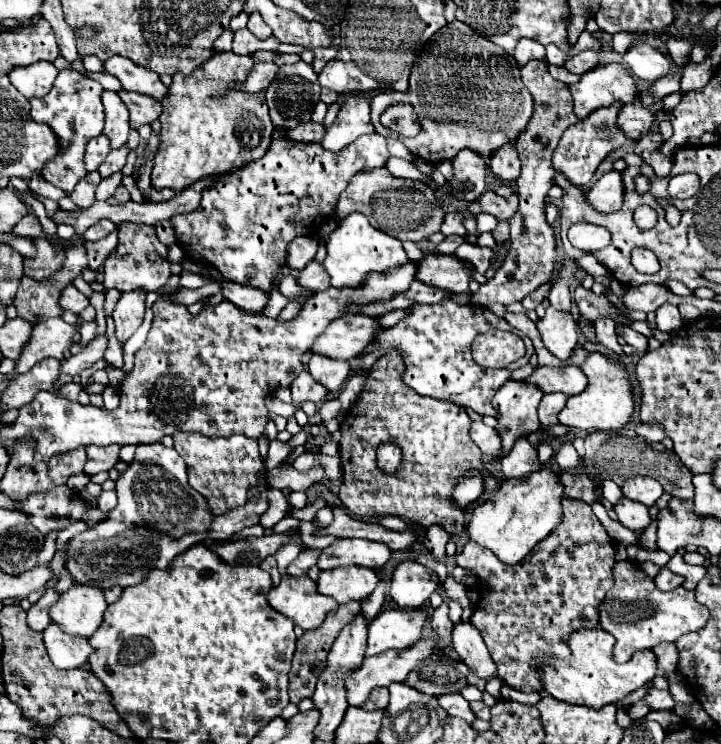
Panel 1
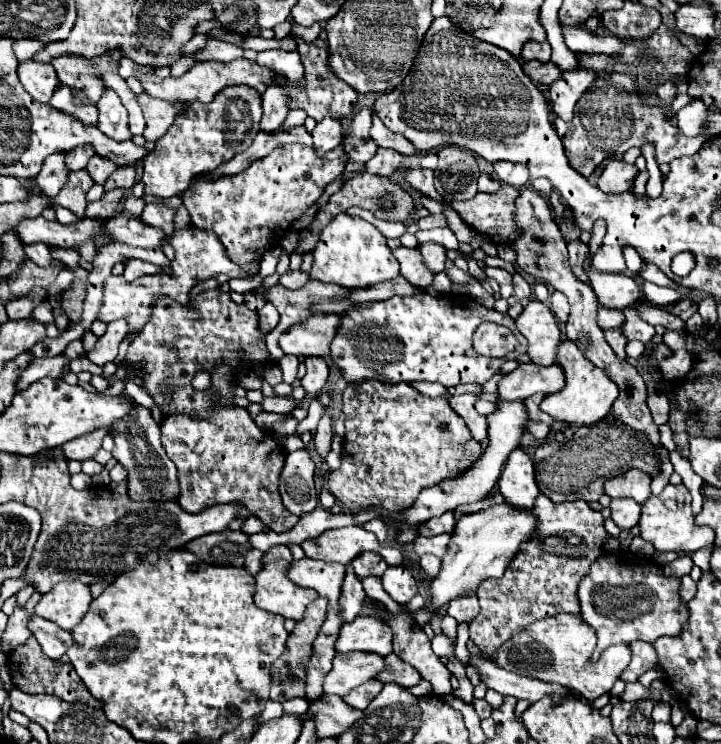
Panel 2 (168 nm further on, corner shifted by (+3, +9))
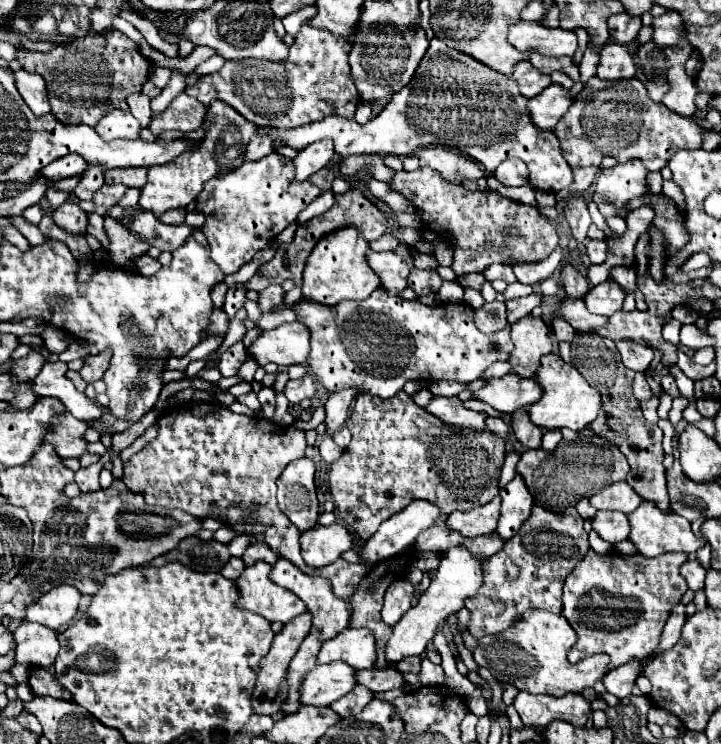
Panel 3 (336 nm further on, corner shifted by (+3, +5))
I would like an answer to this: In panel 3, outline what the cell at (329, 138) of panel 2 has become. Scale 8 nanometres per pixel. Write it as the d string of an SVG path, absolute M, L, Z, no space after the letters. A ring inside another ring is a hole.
M322 139L322 141L310 143L304 151L300 151L292 159L294 167L296 167L296 179L306 181L310 175L314 175L322 167L330 165L332 159L334 159L334 147L330 145L330 141Z

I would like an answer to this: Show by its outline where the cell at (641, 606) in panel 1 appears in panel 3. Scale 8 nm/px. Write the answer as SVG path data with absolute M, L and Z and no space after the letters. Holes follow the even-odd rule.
M590 549L586 557L572 569L572 573L564 581L562 615L566 617L566 621L572 625L572 629L578 635L578 641L568 651L568 661L578 663L586 655L606 653L610 657L608 669L616 669L620 665L630 663L632 659L646 659L656 649L672 607L680 601L680 597L688 589L686 581L680 575L680 567L686 561L688 561L686 553L662 553L660 557L646 559L640 553L600 555Z

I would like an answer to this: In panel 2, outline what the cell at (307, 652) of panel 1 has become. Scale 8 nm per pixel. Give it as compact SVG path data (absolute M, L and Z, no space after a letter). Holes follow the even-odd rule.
M318 597L314 603L308 605L304 619L298 621L294 631L290 633L290 641L286 643L286 653L282 653L282 657L274 663L274 669L272 669L274 685L270 687L270 697L274 701L284 703L284 701L288 701L292 697L304 697L306 695L306 681L302 681L300 673L302 673L302 667L310 661L310 657L314 653L314 641L316 641L316 637L320 633L322 623L326 621L326 611L328 611L328 599Z

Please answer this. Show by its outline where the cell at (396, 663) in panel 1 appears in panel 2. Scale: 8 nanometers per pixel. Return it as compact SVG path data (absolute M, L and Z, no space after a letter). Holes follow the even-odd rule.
M336 653L334 665L324 681L324 693L346 697L352 689L374 679L384 669L384 657L378 653Z

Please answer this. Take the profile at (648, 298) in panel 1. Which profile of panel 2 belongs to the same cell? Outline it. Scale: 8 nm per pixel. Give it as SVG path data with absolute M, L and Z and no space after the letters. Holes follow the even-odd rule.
M586 269L598 303L608 309L624 309L640 301L640 285L634 277L622 273L602 273L596 269Z

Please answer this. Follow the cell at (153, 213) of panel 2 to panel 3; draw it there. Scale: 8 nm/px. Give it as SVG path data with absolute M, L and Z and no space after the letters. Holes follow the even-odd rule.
M172 209L172 211L166 211L160 221L162 223L170 223L170 225L182 225L184 223L184 215L186 215L186 209Z

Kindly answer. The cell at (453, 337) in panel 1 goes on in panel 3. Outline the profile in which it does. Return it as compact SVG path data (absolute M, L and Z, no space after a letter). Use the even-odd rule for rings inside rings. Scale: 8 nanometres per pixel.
M376 289L366 301L342 301L340 305L326 307L318 305L310 299L300 299L292 305L296 319L310 331L310 353L308 353L308 367L312 375L328 389L340 391L344 387L360 387L372 395L382 399L394 397L402 391L404 383L414 381L458 381L470 383L476 381L482 371L496 363L498 359L508 359L512 341L510 341L510 327L498 333L482 333L476 329L472 321L474 309L468 303L442 303L436 307L422 305L420 301L406 301L400 297L390 297Z

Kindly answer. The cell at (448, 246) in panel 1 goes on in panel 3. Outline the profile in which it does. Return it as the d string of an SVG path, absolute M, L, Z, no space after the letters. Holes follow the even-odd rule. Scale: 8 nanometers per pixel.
M412 269L406 283L416 295L428 295L428 293L436 293L440 289L442 279L440 279L440 275L436 271Z

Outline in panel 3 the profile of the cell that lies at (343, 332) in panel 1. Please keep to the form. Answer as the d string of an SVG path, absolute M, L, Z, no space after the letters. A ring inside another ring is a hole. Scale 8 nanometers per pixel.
M298 321L284 323L272 331L264 331L250 343L250 347L246 347L246 355L250 355L260 367L268 363L282 367L306 365L308 351L310 337L306 327L298 325Z

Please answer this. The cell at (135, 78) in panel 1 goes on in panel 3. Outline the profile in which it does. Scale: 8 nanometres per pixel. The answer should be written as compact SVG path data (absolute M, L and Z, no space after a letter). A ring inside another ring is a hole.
M308 21L302 23L298 41L294 45L286 57L286 63L276 65L282 67L278 71L274 71L274 63L268 59L226 61L220 71L202 77L196 85L186 89L186 93L200 101L208 97L220 99L258 127L290 129L320 121L328 115L352 119L360 103L360 95L350 77L348 65L348 53L352 45L346 39L334 37L326 29L314 29Z

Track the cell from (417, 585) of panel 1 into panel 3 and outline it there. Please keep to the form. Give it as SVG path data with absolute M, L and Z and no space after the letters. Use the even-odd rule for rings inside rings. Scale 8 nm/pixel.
M406 579L394 581L394 585L390 585L384 597L382 621L386 621L388 625L394 625L410 609L412 595L414 595L414 585L410 581Z

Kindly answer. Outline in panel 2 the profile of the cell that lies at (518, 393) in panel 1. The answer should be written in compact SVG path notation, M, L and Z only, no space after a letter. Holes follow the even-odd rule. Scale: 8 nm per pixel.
M500 399L496 401L496 411L486 415L488 421L488 447L484 449L484 453L478 457L478 461L474 461L466 471L462 471L458 477L450 477L450 479L442 479L438 485L422 489L422 493L418 495L418 501L412 505L412 509L404 511L404 517L400 521L402 525L402 535L398 537L400 543L408 543L416 539L416 525L424 523L432 517L440 517L446 511L454 511L460 505L468 505L468 503L476 503L480 499L484 499L496 485L502 465L506 463L508 455L512 449L516 449L520 445L520 439L526 431L526 423L530 421L528 411L524 401L506 401Z

